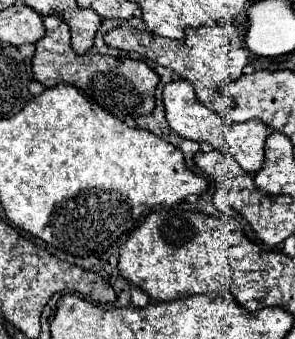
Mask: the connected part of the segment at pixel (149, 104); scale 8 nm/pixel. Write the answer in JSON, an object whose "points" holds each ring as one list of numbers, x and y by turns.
{"points":[[44,17,46,33,36,43,36,55,32,59,34,81,44,87,56,87,60,83,76,85,102,109,112,113,116,119,128,123,128,119,138,119,152,113,154,91,160,77,144,63,136,59,114,59,106,55,76,55,70,47,70,29,60,17]]}

